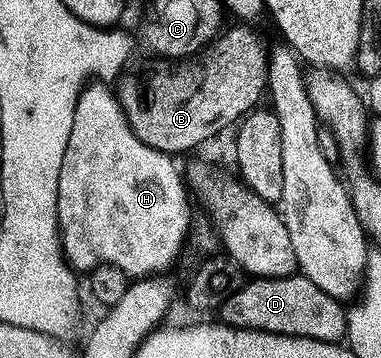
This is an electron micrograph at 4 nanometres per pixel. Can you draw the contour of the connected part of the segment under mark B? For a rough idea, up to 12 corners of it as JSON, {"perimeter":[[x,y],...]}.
{"perimeter":[[233,24],[201,62],[120,79],[129,127],[170,156],[236,127],[270,47]]}

